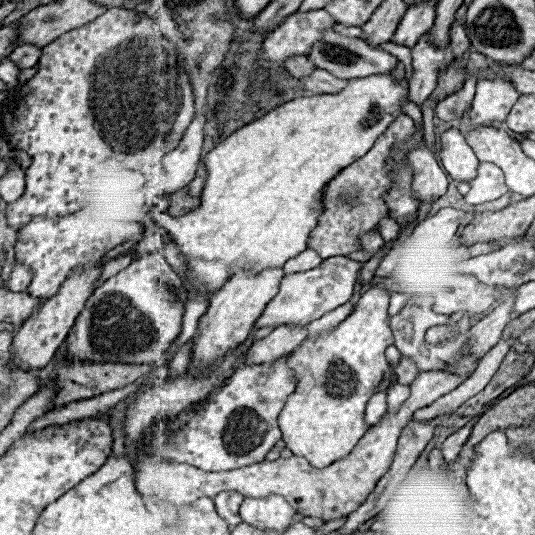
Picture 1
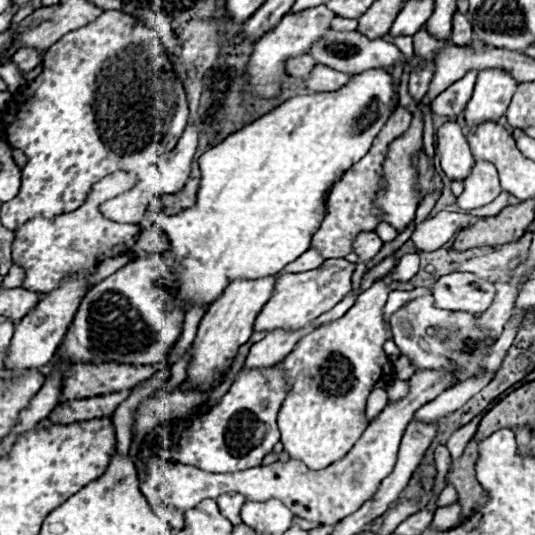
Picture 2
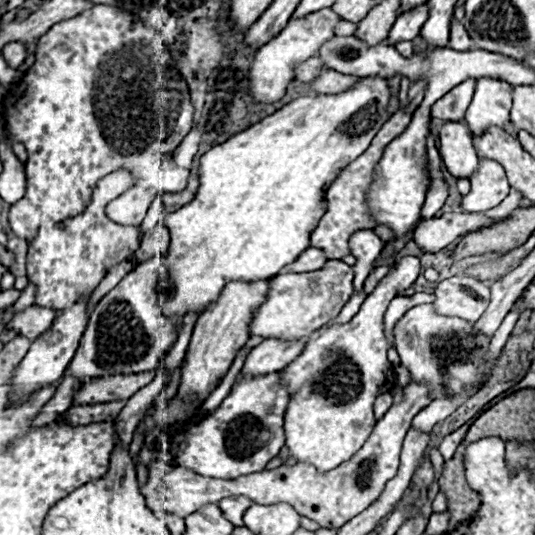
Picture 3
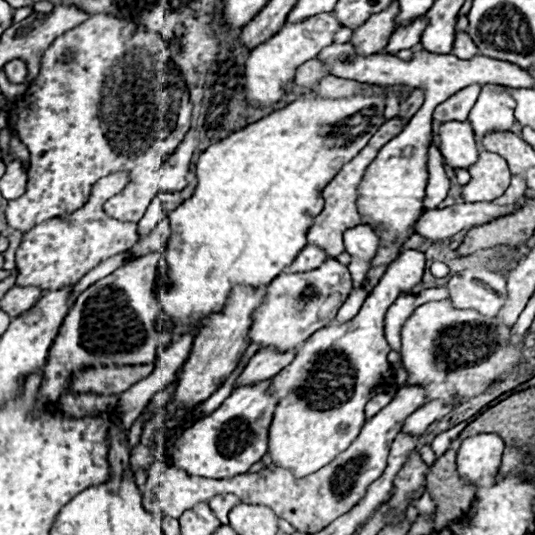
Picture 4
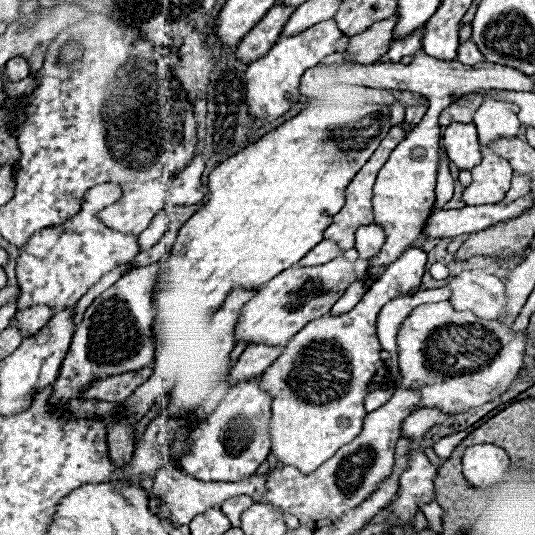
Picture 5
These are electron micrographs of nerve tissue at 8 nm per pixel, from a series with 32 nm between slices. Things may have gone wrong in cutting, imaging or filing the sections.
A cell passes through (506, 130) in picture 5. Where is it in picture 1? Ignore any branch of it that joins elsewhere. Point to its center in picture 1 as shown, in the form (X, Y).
(495, 97)

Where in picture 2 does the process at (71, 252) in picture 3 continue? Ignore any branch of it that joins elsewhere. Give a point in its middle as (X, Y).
(50, 249)

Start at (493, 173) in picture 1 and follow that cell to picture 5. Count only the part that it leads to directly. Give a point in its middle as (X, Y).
(492, 179)

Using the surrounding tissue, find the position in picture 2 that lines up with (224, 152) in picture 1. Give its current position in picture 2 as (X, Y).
(220, 152)

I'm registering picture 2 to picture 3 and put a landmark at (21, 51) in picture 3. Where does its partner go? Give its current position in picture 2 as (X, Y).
(31, 61)

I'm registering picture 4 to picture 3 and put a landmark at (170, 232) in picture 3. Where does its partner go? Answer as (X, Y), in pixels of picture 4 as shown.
(171, 228)

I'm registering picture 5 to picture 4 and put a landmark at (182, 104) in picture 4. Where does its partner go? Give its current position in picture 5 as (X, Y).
(188, 115)

